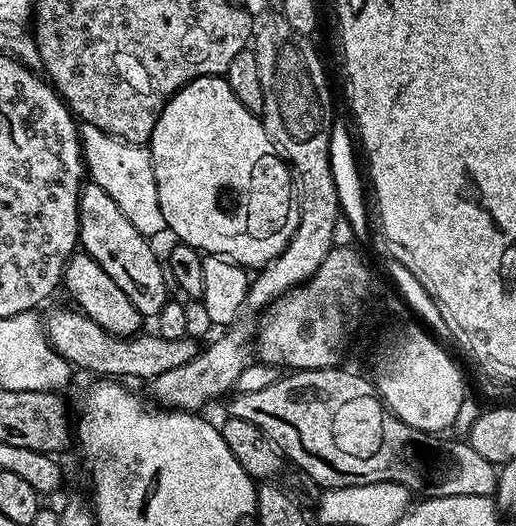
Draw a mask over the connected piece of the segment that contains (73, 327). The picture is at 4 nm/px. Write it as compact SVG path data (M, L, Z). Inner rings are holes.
M70 308L57 309L48 318L46 317L45 328L51 346L78 370L87 369L91 373L97 373L95 375L99 377L113 379L137 377L150 381L164 371L183 366L198 355L199 346L191 340L191 337L169 340L157 333L152 335L138 333L134 337L119 337L115 333L105 331L80 310Z

